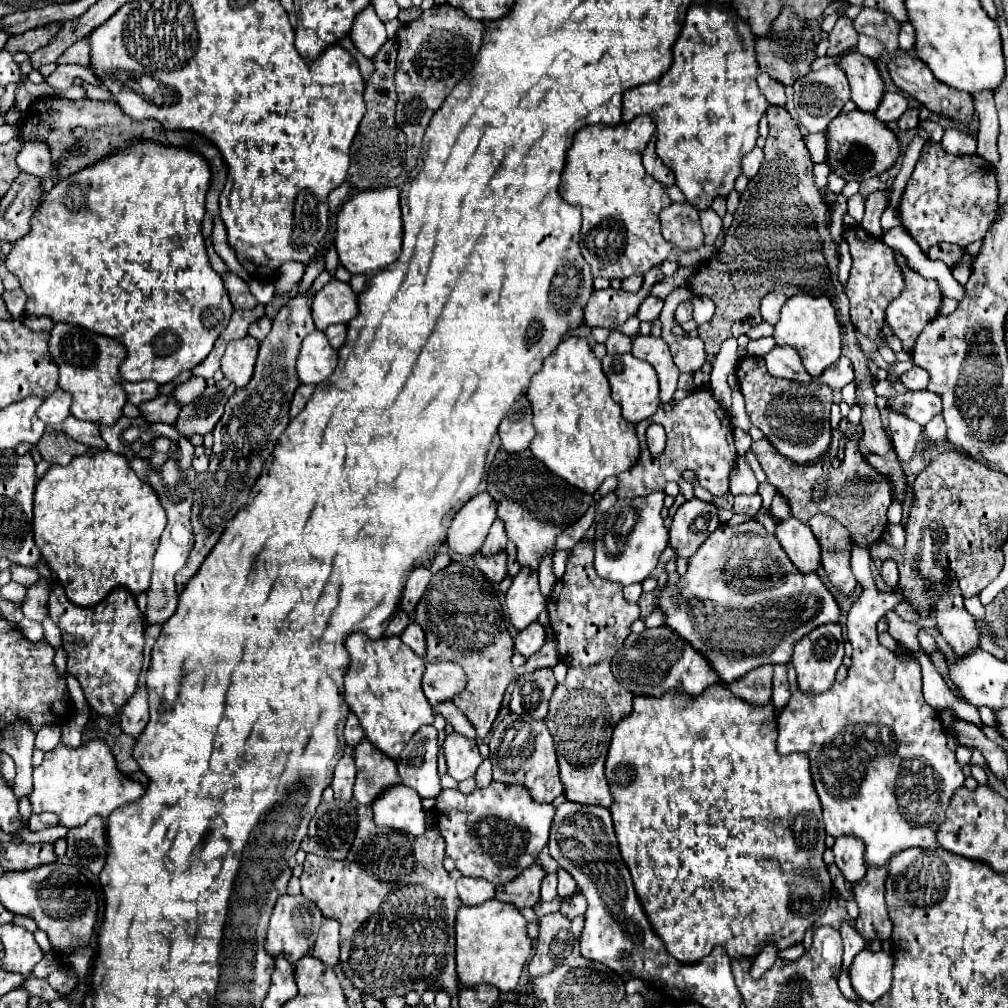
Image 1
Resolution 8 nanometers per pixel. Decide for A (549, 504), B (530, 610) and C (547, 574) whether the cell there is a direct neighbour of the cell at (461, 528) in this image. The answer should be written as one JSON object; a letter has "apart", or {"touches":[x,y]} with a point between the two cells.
{"A":{"touches":[495,502]},"B":"apart","C":"apart"}

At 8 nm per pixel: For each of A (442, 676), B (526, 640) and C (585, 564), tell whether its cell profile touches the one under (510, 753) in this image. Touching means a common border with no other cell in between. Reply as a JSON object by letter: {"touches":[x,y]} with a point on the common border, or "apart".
{"A":"apart","B":"apart","C":{"touches":[555,755]}}

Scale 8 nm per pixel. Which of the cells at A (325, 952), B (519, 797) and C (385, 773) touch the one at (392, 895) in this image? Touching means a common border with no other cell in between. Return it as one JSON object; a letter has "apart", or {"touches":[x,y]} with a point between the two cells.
{"A":{"touches":[338,934]},"B":{"touches":[444,843]},"C":{"touches":[363,805]}}

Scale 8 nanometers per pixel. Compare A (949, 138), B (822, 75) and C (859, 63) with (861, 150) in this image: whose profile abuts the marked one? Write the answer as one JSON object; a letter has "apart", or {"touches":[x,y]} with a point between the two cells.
{"A":"apart","B":{"touches":[832,119]},"C":{"touches":[864,111]}}

